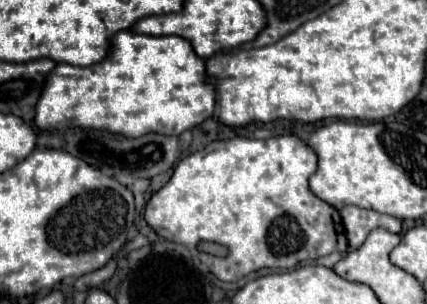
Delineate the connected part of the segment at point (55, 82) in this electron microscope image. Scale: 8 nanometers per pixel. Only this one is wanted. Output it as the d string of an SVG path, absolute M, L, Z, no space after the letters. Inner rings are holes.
M119 31L115 35L115 47L103 63L95 63L89 67L77 67L69 63L59 63L51 75L47 75L47 83L43 95L39 99L39 107L35 109L35 123L39 129L63 129L79 125L93 129L107 129L111 133L119 133L125 137L141 137L145 133L163 133L163 135L179 135L187 129L201 125L205 119L213 115L217 103L217 91L207 79L205 59L195 55L193 45L177 35L143 35L135 31Z

